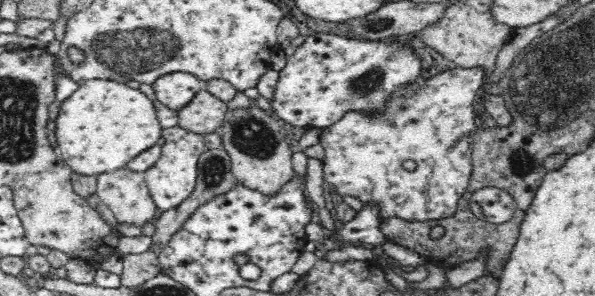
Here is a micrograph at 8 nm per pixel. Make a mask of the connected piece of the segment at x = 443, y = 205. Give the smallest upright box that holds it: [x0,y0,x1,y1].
[320,67,485,220]

